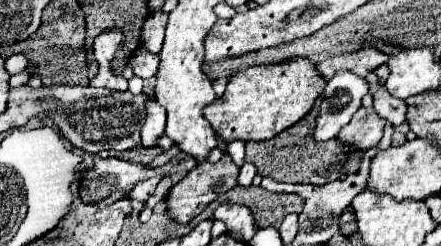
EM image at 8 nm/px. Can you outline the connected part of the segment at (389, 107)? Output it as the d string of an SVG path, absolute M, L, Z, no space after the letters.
M375 73L367 75L367 81L371 83L371 93L375 97L373 101L373 109L377 113L381 113L381 117L393 125L401 125L405 121L405 113L407 113L407 105L403 99L395 99L391 97L391 93L387 93L387 89L383 85L379 85Z

